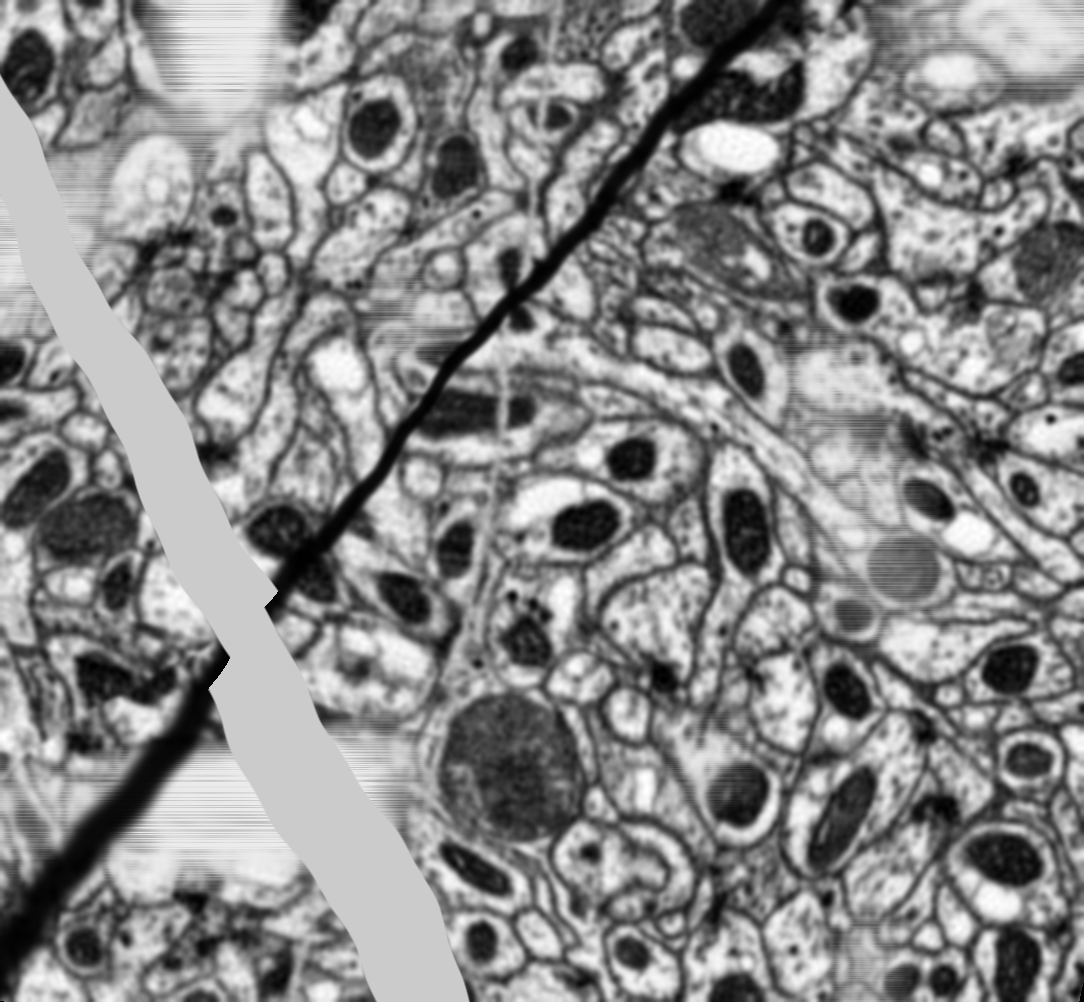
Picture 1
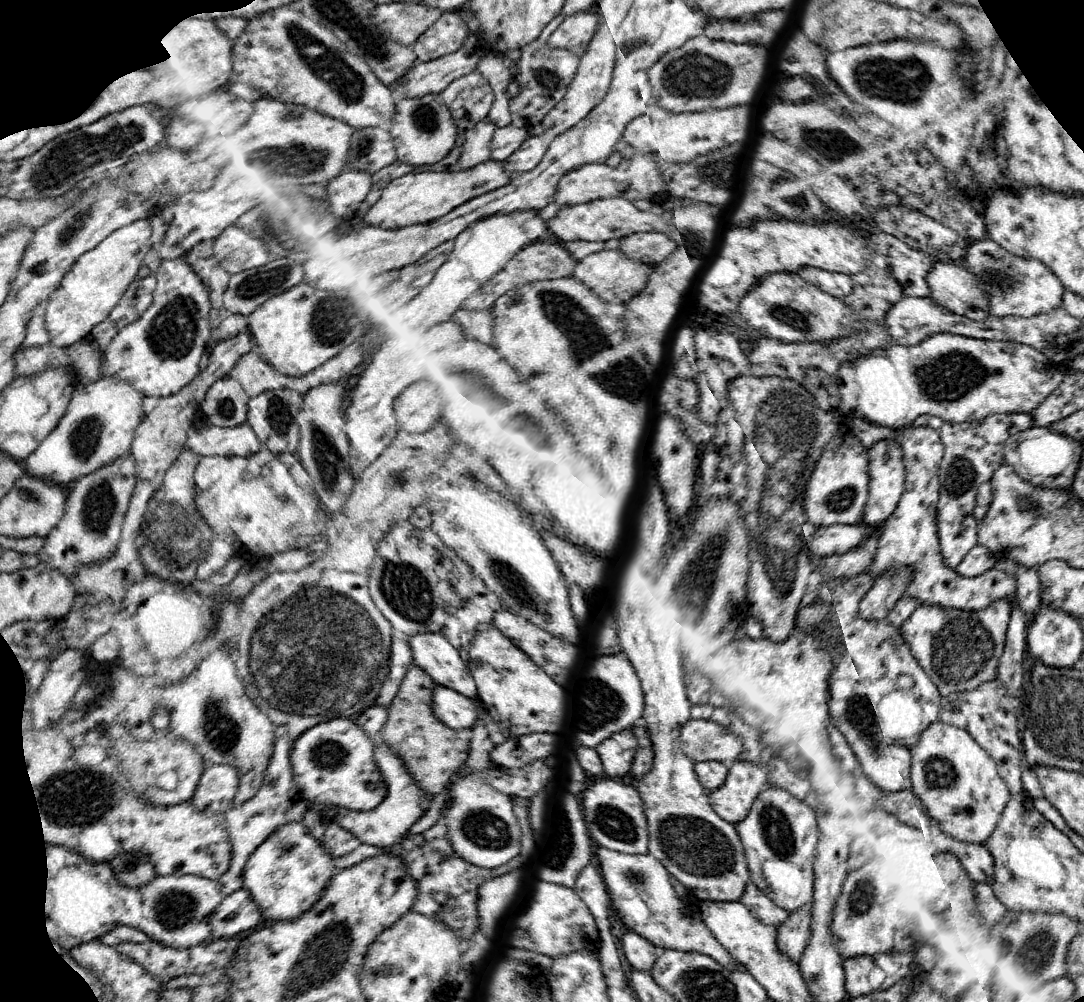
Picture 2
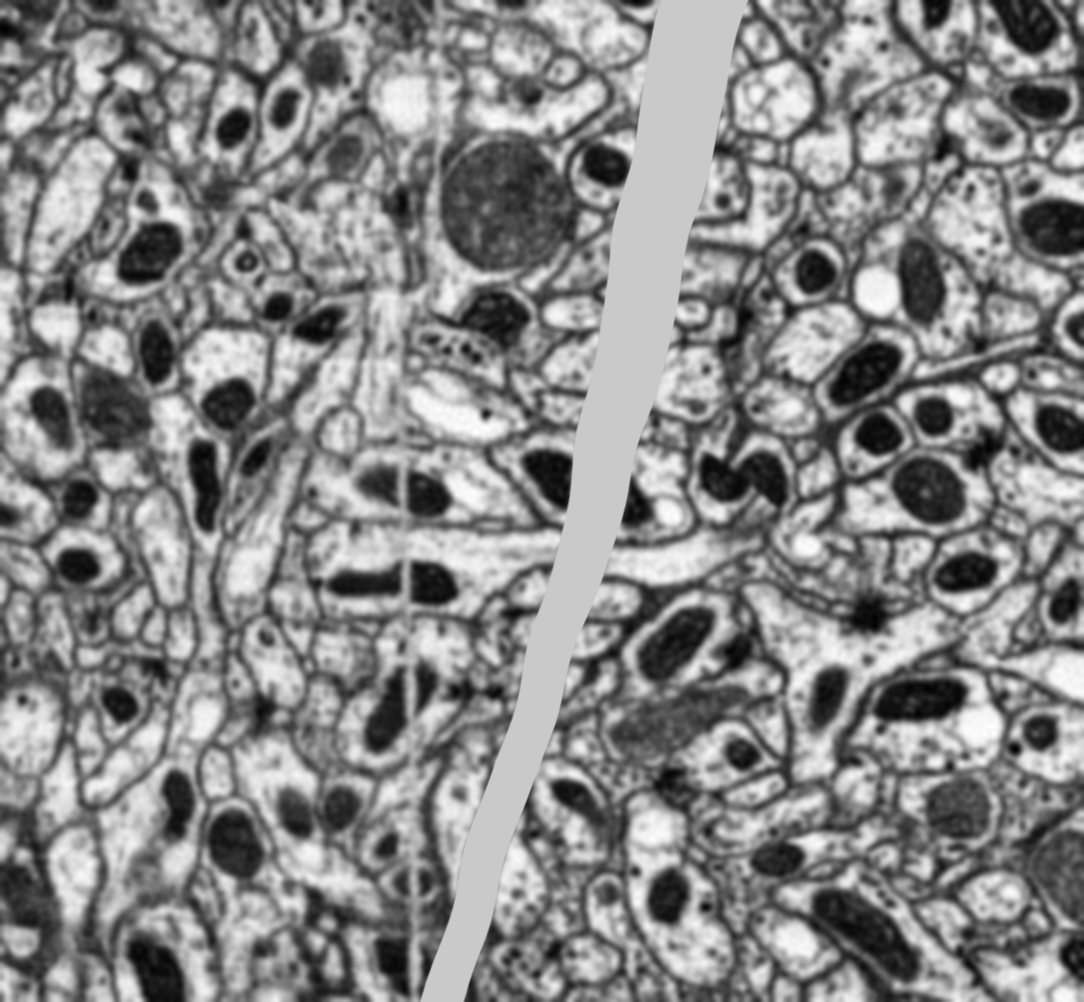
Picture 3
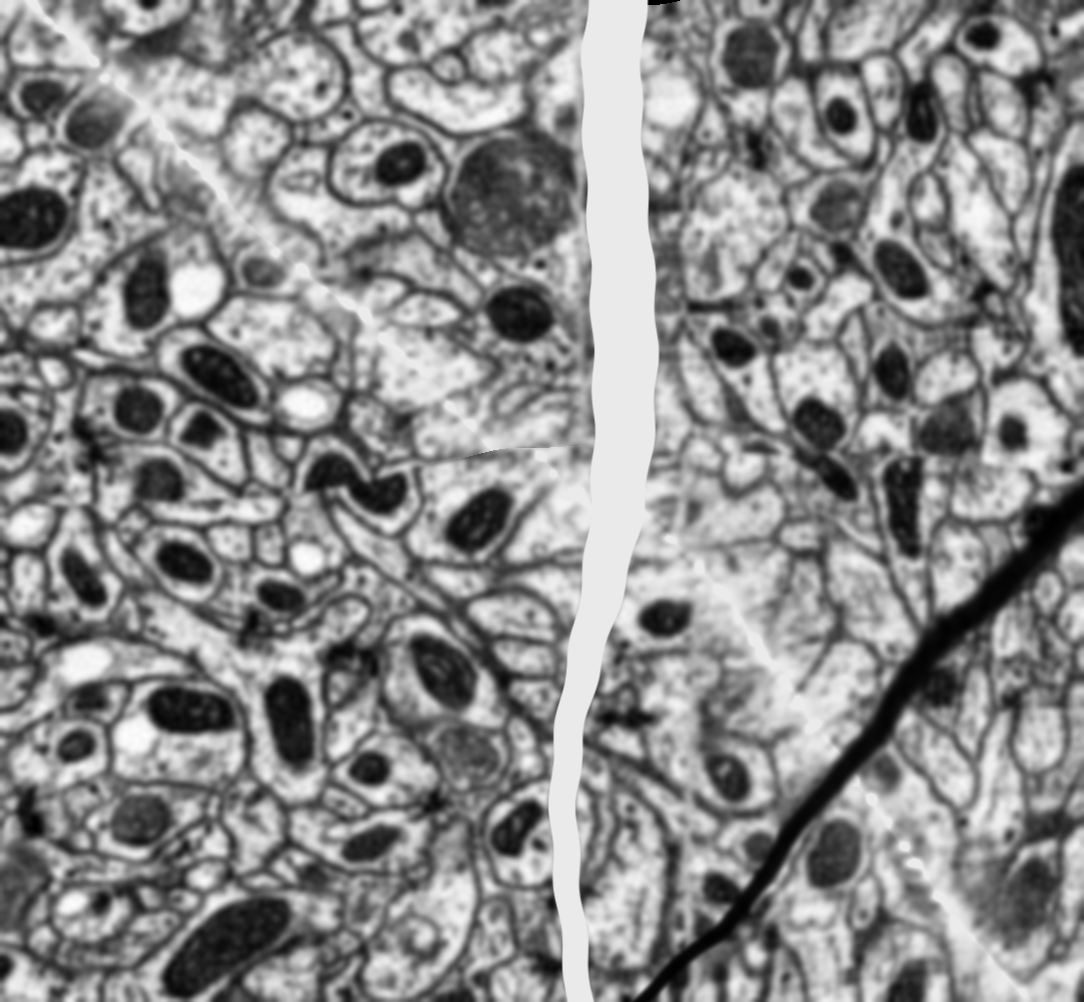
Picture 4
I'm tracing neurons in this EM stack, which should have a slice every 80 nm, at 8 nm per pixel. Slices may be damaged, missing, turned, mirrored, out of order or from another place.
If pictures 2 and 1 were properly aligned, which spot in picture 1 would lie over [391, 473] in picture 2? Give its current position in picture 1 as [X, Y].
[452, 548]

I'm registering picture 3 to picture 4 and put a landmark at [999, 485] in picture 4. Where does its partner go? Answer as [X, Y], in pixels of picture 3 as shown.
[114, 458]

